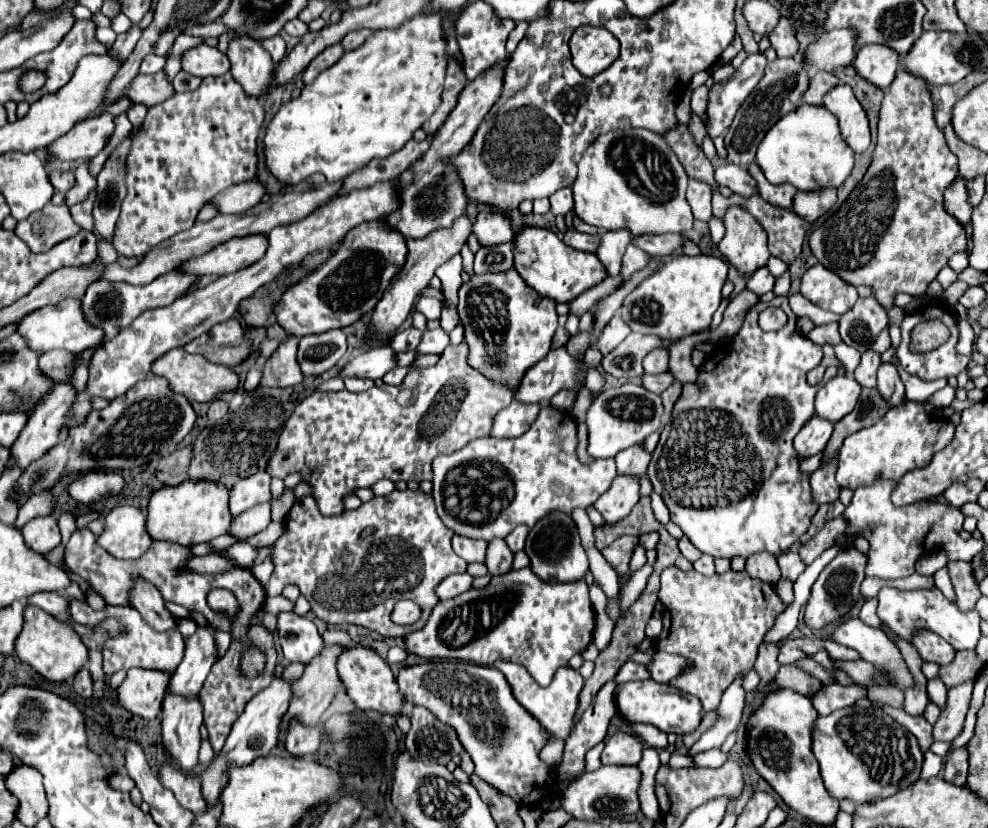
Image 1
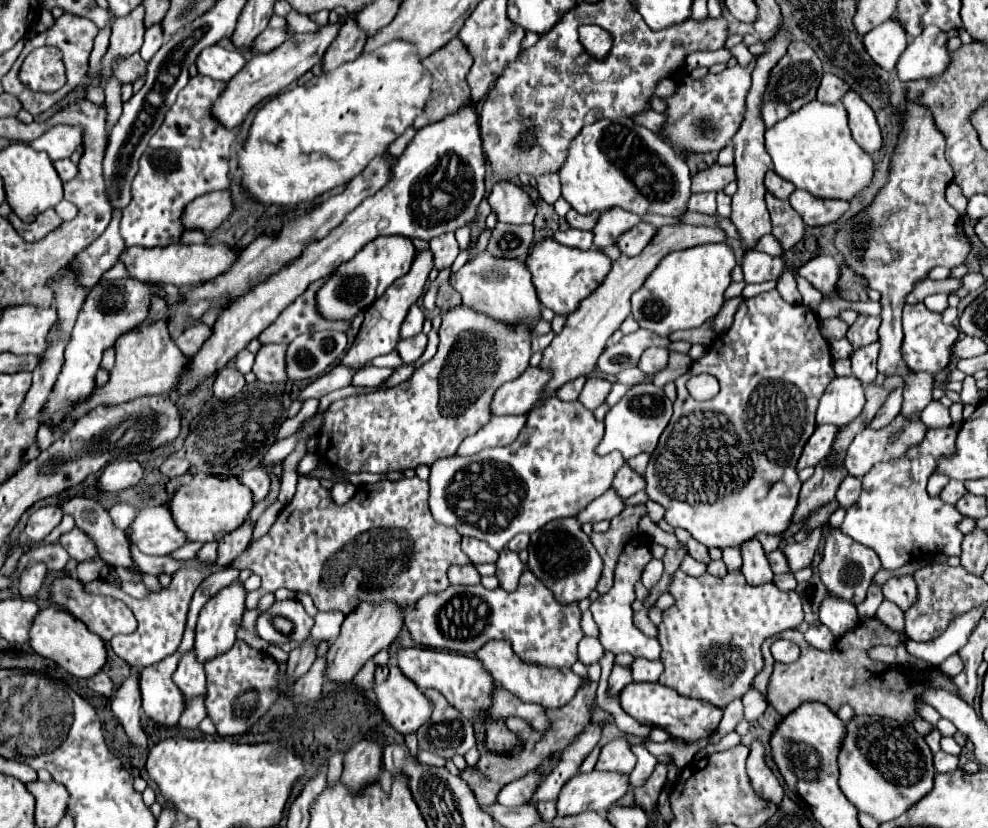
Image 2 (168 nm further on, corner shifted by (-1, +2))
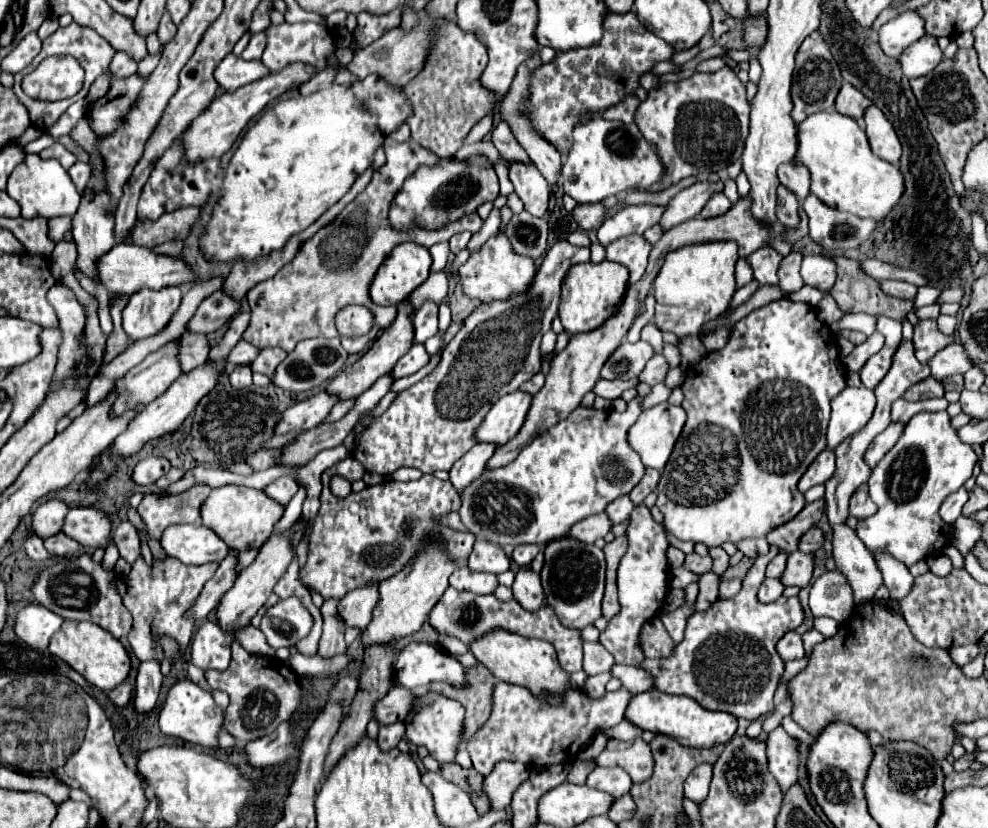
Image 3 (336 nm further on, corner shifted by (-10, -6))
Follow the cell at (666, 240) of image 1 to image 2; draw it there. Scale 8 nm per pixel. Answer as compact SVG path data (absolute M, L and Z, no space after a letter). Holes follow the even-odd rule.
M639 222L637 226L633 226L631 230L627 230L617 238L617 246L625 256L637 256L653 240L655 234L657 234L657 228L653 224Z

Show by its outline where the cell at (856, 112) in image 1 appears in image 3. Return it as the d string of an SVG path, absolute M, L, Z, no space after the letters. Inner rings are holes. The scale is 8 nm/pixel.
M872 104L866 110L864 120L866 120L866 134L870 140L872 152L890 164L898 164L898 160L902 156L902 144L894 132L892 124L882 114L882 110Z

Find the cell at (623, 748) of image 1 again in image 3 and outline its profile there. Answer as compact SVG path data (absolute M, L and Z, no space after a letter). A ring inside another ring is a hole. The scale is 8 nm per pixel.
M598 766L596 770L590 772L586 786L602 790L610 796L622 796L622 794L630 792L632 780L626 774L626 770L622 770L622 768L600 768Z

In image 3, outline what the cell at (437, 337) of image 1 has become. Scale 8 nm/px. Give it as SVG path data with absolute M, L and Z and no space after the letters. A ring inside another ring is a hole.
M414 344L414 346L396 362L396 366L392 368L390 376L394 376L394 380L404 378L404 376L410 376L410 374L418 372L420 368L424 368L424 366L428 364L428 360L430 360L430 356L428 356L424 344Z

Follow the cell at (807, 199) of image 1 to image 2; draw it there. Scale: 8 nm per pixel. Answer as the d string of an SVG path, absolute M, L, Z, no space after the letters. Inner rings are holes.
M795 190L789 196L789 204L807 226L831 224L839 220L839 216L849 208L847 200L821 200L805 190Z

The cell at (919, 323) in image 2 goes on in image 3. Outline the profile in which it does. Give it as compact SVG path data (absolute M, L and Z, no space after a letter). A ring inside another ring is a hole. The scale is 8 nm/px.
M920 320L920 324L914 328L914 350L916 350L916 358L926 364L934 352L942 350L944 346L952 344L952 336L942 334L936 328L934 320Z

